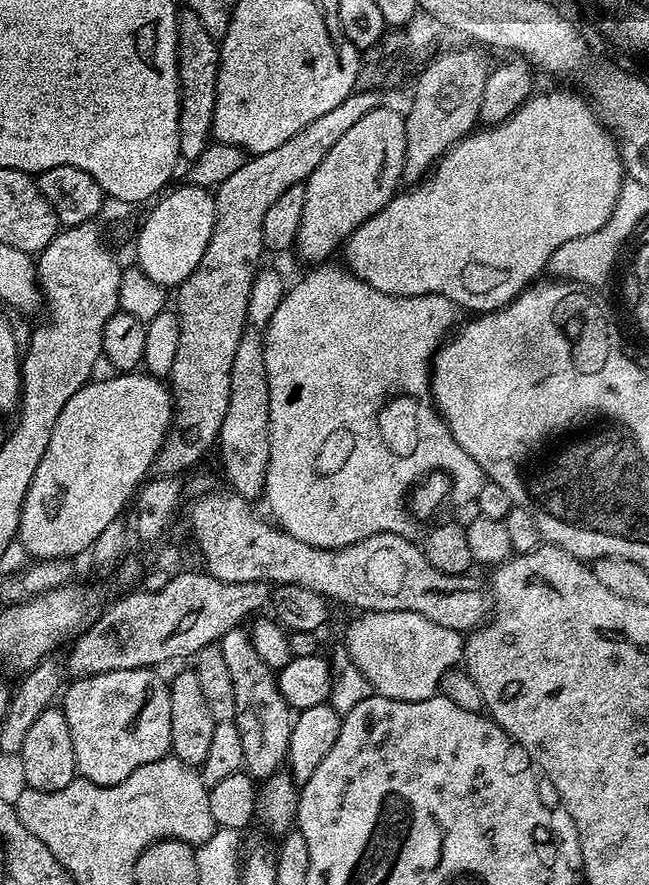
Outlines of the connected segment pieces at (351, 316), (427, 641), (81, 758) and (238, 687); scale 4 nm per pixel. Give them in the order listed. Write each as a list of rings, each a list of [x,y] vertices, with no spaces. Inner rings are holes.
[[[316,266],[308,272],[296,285],[289,287],[285,291],[282,302],[278,306],[278,310],[274,310],[274,318],[270,318],[268,330],[264,334],[264,361],[266,362],[266,370],[268,371],[268,381],[270,382],[270,422],[268,423],[268,437],[270,438],[270,462],[268,463],[269,471],[272,471],[272,496],[278,502],[278,506],[274,504],[273,517],[277,525],[285,532],[288,532],[299,541],[306,542],[315,548],[322,549],[338,549],[352,545],[354,542],[361,541],[362,538],[373,537],[374,534],[380,533],[396,533],[399,536],[411,537],[413,535],[414,526],[416,526],[413,517],[408,509],[406,497],[409,495],[410,489],[419,484],[429,472],[445,472],[448,479],[452,482],[451,499],[475,501],[478,490],[482,490],[482,486],[486,482],[486,477],[482,466],[478,462],[474,462],[474,458],[470,458],[470,454],[466,454],[466,450],[462,450],[462,446],[458,446],[458,442],[454,440],[454,434],[448,429],[448,423],[444,421],[443,416],[436,411],[436,406],[432,402],[432,390],[430,387],[430,369],[432,367],[432,358],[436,354],[437,348],[444,343],[446,337],[457,327],[458,321],[461,319],[461,309],[450,298],[446,298],[442,294],[426,294],[425,296],[391,296],[390,294],[382,294],[382,290],[374,290],[374,286],[370,286],[365,280],[360,280],[349,272],[347,267],[340,268],[324,268],[328,266]]]
[[[413,611],[363,613],[346,628],[343,643],[373,691],[398,701],[424,701],[439,691],[444,674],[463,661],[463,633],[431,622]]]
[[[152,668],[110,670],[97,676],[81,676],[67,685],[62,711],[70,726],[70,738],[74,738],[76,771],[83,779],[114,786],[130,778],[138,766],[169,755],[169,685],[154,673]]]
[[[243,627],[231,628],[218,643],[234,682],[234,723],[238,726],[238,734],[242,734],[244,768],[253,780],[263,782],[285,767],[294,710],[286,698],[282,698],[277,673],[262,662],[258,650],[254,650],[251,635]]]

